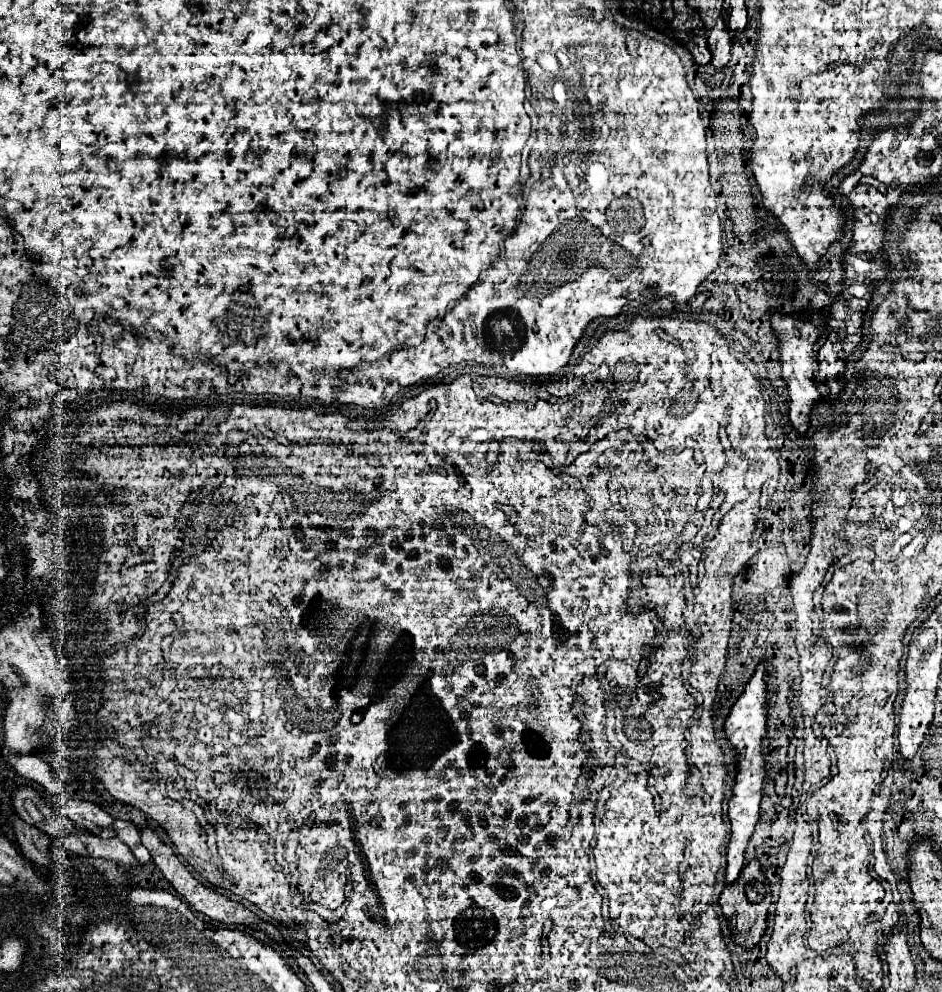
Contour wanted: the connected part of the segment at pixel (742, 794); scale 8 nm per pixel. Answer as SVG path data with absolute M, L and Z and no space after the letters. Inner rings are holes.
M759 663L755 675L751 677L751 681L745 685L743 695L735 701L735 705L731 707L727 719L725 719L725 733L727 739L731 743L731 747L735 749L735 759L737 759L737 777L735 777L735 785L733 785L733 795L729 799L729 819L731 819L731 841L727 845L727 873L725 873L725 881L733 883L745 861L745 847L747 841L759 821L759 803L761 803L761 789L763 789L763 779L765 779L765 761L761 755L761 743L767 735L767 691L765 691L765 663Z

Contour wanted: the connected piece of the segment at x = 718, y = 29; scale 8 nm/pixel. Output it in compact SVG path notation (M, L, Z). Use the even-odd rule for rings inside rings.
M719 19L717 25L709 31L707 35L707 47L711 49L711 65L715 69L723 69L727 63L729 63L729 57L731 57L731 37L727 35L727 27L725 27L725 21Z

